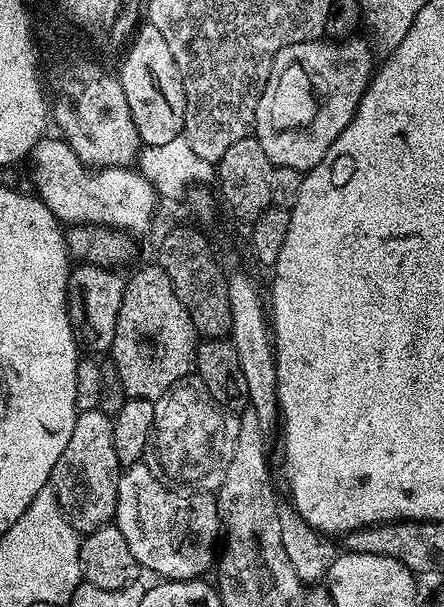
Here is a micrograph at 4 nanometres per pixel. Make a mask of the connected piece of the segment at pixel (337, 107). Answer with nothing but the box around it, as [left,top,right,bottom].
[254,37,374,173]

